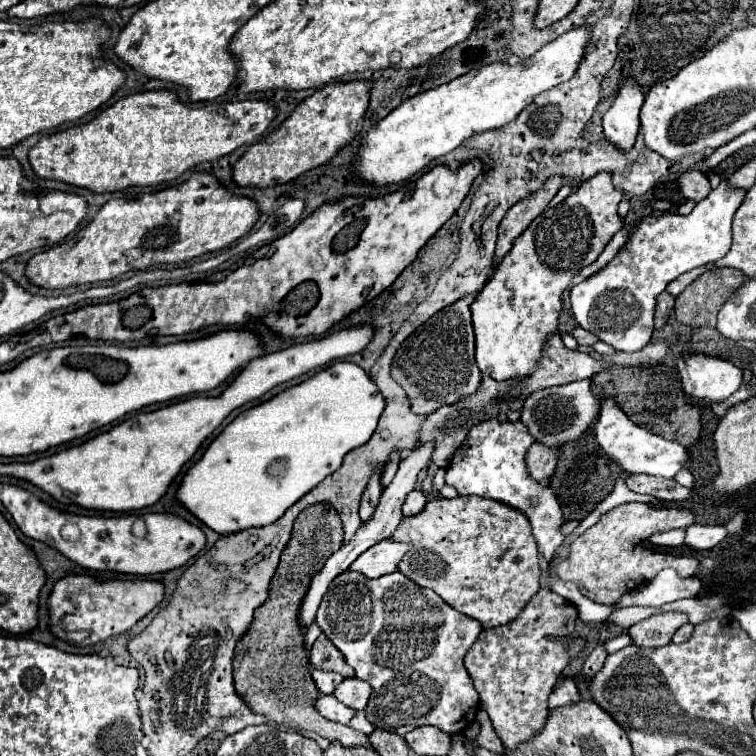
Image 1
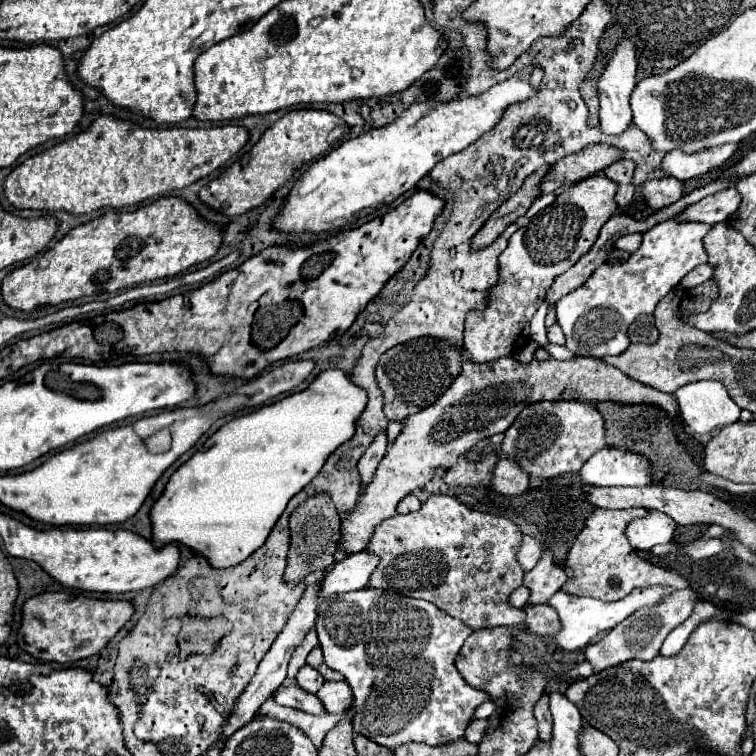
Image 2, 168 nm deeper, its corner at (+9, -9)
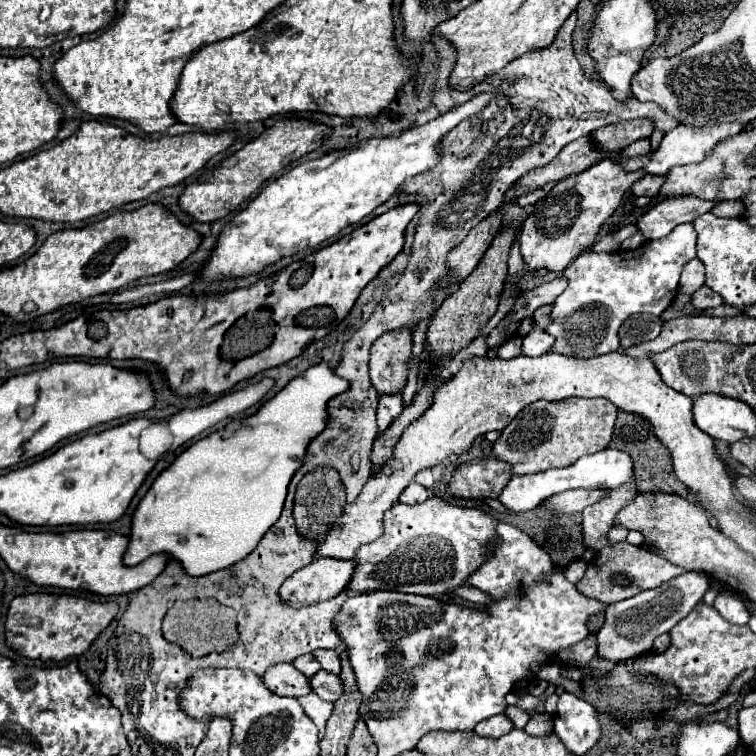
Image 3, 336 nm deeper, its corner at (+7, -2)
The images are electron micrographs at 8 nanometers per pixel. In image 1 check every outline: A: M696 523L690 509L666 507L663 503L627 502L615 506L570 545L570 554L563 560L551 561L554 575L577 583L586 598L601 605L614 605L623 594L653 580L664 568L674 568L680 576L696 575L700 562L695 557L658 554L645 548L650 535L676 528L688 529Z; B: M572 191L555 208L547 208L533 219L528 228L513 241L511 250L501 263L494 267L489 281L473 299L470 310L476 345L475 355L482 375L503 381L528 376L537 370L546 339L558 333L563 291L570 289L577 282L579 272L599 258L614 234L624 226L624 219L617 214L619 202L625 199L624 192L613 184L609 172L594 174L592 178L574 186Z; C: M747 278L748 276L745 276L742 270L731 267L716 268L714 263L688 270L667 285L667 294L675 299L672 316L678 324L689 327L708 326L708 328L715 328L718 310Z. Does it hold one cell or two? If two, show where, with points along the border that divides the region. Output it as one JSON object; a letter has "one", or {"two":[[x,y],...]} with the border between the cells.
{"A":"one","B":"one","C":{"two":[[715,268],[707,269],[701,273],[676,299]]}}

